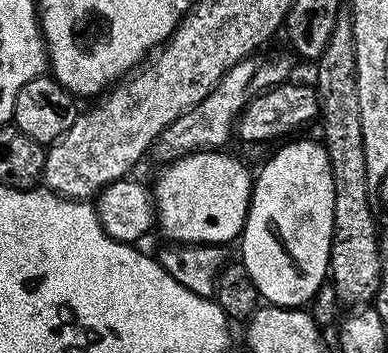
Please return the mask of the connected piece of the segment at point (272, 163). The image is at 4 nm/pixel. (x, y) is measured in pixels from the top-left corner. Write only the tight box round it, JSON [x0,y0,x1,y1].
[239,139,335,307]

